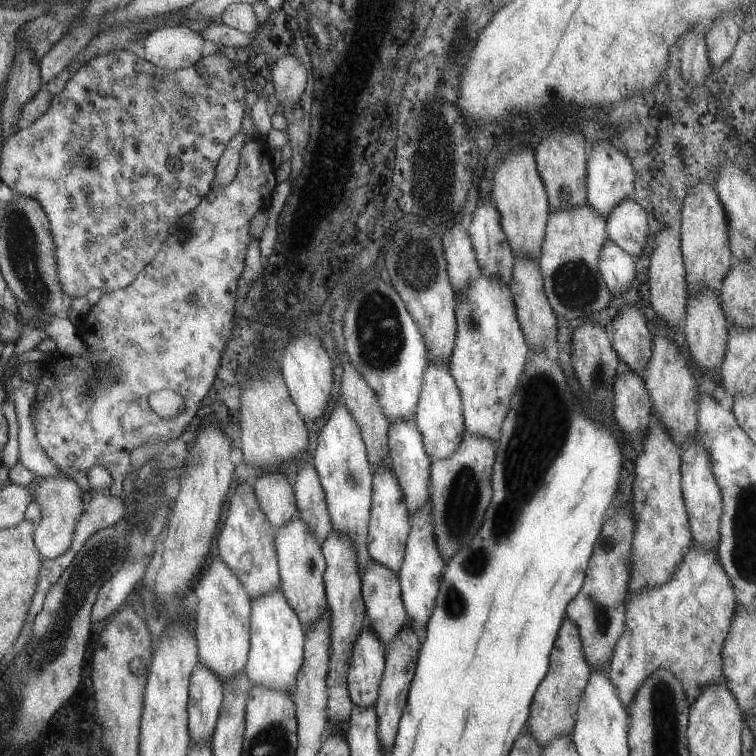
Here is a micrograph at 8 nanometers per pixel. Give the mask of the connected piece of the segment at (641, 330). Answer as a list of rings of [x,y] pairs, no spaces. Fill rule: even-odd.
[[[636,306],[622,308],[612,320],[611,335],[619,360],[638,376],[643,376],[652,358],[652,339],[644,314]]]

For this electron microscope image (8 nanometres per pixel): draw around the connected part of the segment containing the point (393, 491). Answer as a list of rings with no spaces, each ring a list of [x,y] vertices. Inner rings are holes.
[[[390,461],[382,464],[372,475],[372,508],[370,509],[370,524],[368,524],[368,540],[366,540],[370,557],[378,564],[390,568],[392,572],[400,572],[402,560],[404,560],[404,547],[408,534],[410,534],[411,515],[408,506],[404,502],[405,494],[394,476],[390,467]]]

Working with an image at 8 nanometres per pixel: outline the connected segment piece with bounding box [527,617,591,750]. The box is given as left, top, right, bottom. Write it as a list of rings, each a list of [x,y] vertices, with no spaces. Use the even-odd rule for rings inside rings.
[[[568,617],[564,618],[558,631],[549,662],[550,668],[536,689],[527,720],[528,732],[536,738],[541,750],[544,750],[554,738],[573,734],[576,720],[578,720],[580,698],[584,694],[584,688],[588,684],[588,677],[591,673],[590,664],[586,662],[584,652],[582,652],[582,640],[580,640],[578,626]]]

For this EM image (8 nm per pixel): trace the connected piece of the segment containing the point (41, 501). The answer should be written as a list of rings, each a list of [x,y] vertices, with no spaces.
[[[39,477],[31,485],[32,501],[40,506],[42,519],[38,522],[38,528],[34,530],[34,542],[36,548],[44,559],[54,560],[58,556],[64,556],[64,552],[72,546],[74,530],[78,518],[84,514],[83,497],[80,486],[73,480],[66,478]]]

